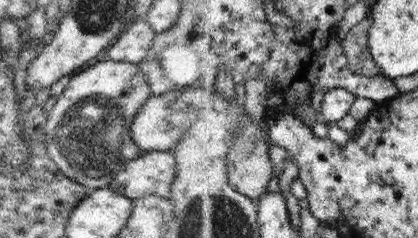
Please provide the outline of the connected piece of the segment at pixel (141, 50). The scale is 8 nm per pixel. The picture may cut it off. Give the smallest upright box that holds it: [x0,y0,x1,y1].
[108,19,155,63]

